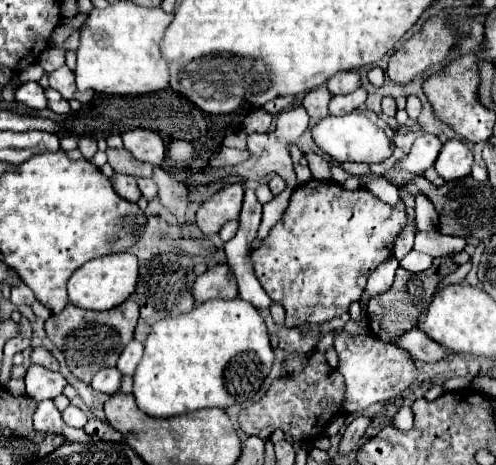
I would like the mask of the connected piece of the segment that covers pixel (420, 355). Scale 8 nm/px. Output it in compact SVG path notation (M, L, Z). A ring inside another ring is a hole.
M419 328L405 332L395 344L399 348L411 352L411 356L419 362L439 362L451 354L445 346L441 346L435 340L431 340L429 336L425 336L425 332L421 332ZM441 350L443 350L443 356L441 356Z

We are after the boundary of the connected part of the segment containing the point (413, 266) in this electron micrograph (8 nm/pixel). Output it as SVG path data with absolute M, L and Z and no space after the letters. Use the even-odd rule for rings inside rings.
M409 252L401 262L399 262L399 266L401 268L405 268L405 270L409 270L412 274L418 274L428 269L432 265L432 258L420 252Z

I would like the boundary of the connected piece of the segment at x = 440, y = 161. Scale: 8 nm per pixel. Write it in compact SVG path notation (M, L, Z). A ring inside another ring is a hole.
M451 138L443 144L439 158L435 162L435 170L445 180L459 180L471 174L471 164L473 164L473 154L467 148L467 144L457 138Z

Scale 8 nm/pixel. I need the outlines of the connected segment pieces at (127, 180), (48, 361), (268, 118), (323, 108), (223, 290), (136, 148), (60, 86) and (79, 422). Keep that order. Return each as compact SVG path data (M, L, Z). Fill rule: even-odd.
M113 174L113 176L111 176L111 184L113 184L113 190L115 190L121 198L125 198L125 200L129 200L129 202L137 202L137 200L141 198L141 192L139 192L139 188L137 188L137 184L135 184L135 178L131 178L131 176Z
M33 348L33 352L31 352L31 364L39 364L39 366L45 366L49 370L59 370L59 362L45 348Z
M253 110L245 120L243 120L243 126L245 126L245 132L251 134L251 132L267 132L269 126L273 122L273 114L265 112L265 110Z
M319 86L319 88L315 88L315 90L311 90L311 92L305 94L301 106L307 110L307 114L311 118L321 120L323 116L327 116L329 100L331 100L331 92L325 86Z
M219 264L207 272L203 272L193 286L195 302L201 304L211 298L235 298L237 282L231 276L231 268L227 264Z
M131 130L123 134L125 148L141 162L161 166L165 158L165 144L157 132L151 130Z
M61 66L59 70L51 72L49 74L49 86L53 90L57 90L65 100L79 100L81 104L87 104L93 100L95 92L93 90L85 90L85 92L79 92L75 88L75 74L67 68L67 66Z
M69 406L69 408L63 412L63 420L65 420L67 424L71 424L71 426L83 428L83 424L87 422L87 416L85 416L85 412L81 412L79 408L73 408L73 406Z

